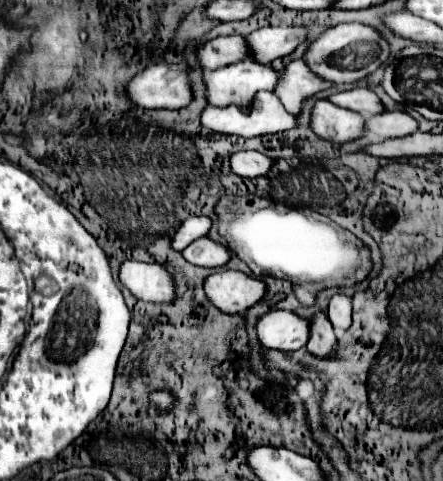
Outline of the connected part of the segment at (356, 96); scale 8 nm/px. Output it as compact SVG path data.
M353 88L347 92L339 92L339 94L331 96L331 102L341 108L359 112L363 116L375 116L375 114L385 112L381 100L369 88Z

